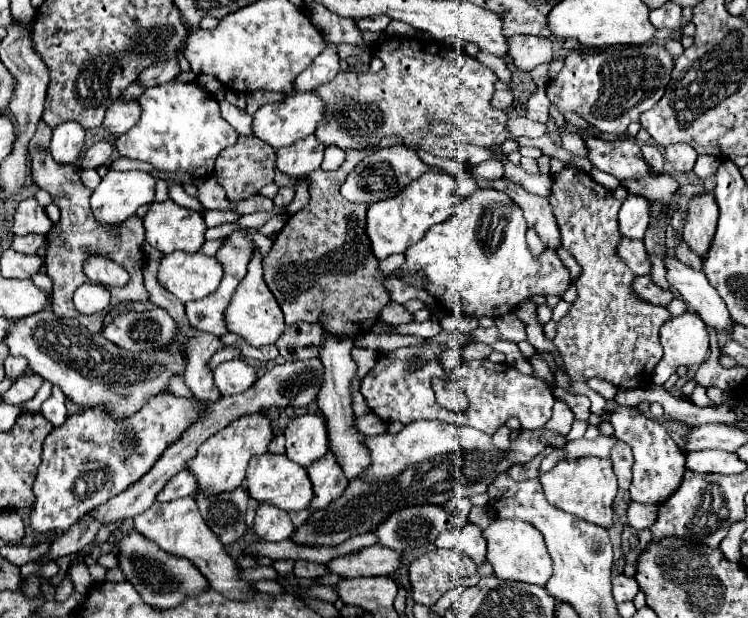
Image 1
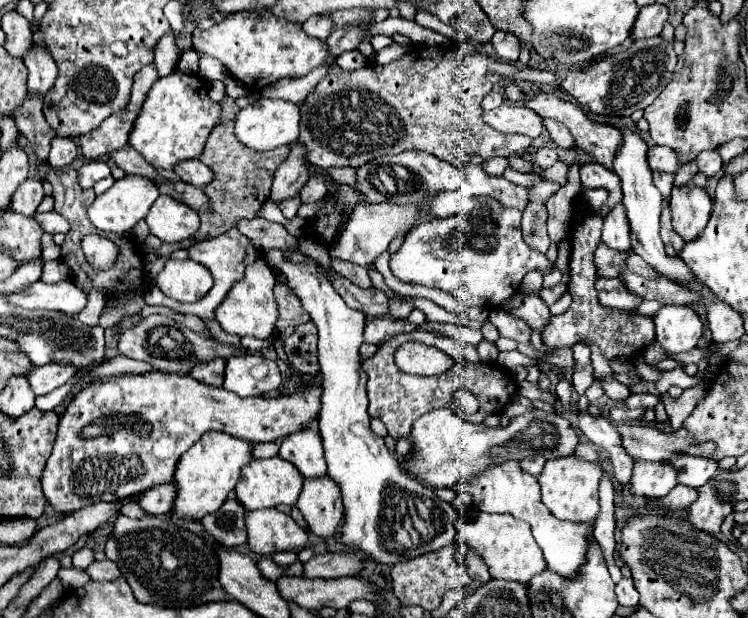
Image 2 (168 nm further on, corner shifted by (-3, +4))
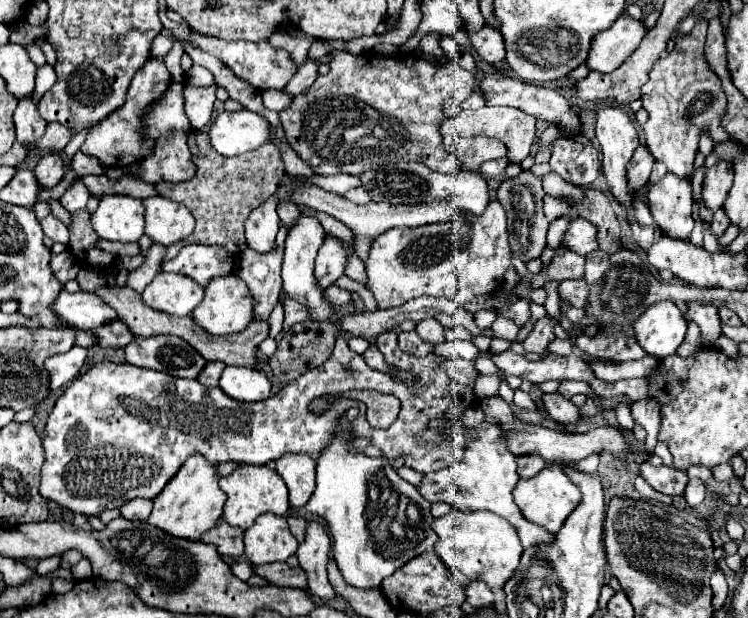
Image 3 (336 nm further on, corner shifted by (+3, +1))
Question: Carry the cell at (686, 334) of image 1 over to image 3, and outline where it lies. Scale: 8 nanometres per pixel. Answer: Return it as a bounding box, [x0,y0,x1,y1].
[634,302,688,358]

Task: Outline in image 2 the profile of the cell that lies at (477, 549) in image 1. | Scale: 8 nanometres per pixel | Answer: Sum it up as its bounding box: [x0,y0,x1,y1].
[466,551,492,583]

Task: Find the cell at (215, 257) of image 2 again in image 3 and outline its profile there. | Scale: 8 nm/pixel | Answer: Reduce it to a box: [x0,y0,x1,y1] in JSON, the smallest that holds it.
[162,244,236,286]

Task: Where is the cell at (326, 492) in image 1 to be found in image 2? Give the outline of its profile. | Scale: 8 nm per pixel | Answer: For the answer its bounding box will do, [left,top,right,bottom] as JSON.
[296,477,344,539]

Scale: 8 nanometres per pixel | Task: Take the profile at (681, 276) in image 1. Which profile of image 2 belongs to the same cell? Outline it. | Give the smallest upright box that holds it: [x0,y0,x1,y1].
[612,127,694,283]

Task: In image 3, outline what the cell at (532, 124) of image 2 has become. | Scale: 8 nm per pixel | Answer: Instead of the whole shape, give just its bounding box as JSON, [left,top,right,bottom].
[442,106,536,162]

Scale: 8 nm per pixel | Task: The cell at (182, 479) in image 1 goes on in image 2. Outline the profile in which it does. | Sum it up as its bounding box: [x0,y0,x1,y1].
[138,483,176,515]

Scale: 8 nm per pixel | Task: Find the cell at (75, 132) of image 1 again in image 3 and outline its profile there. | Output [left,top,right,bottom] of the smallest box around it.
[34,152,64,188]

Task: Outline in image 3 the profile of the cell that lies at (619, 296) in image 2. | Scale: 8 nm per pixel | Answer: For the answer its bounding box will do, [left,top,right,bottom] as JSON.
[558,280,590,308]

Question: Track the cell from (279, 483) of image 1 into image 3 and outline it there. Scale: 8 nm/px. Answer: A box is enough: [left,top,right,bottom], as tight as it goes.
[220,464,288,530]

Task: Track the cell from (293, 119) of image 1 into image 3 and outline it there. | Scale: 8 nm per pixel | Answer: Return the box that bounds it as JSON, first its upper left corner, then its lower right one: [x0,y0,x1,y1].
[210,110,270,156]

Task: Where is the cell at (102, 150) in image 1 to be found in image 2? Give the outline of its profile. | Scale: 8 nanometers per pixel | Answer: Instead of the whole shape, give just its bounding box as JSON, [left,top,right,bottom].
[78,161,110,189]

